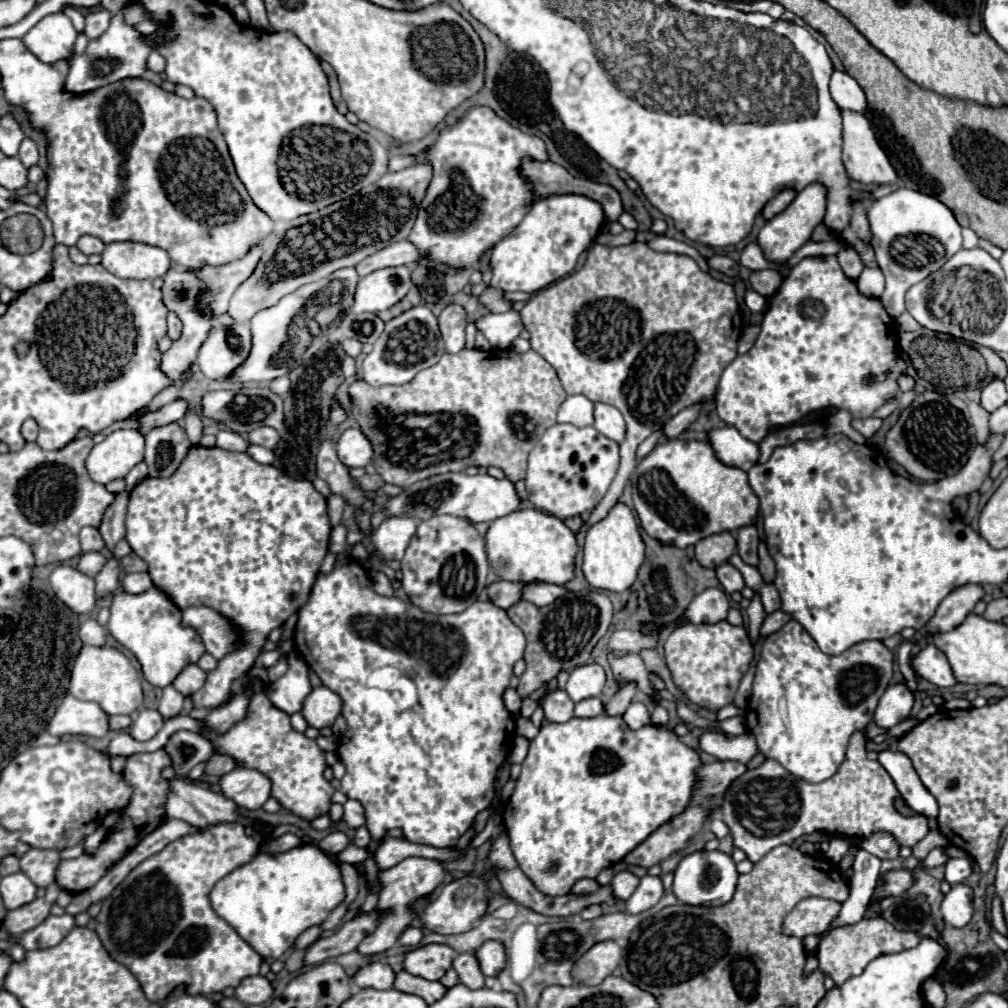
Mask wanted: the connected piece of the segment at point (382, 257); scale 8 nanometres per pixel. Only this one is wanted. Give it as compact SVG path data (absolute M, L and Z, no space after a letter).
M400 240L398 244L390 244L374 256L364 258L360 264L356 264L356 270L360 276L366 276L386 266L418 266L424 258L426 256L418 252L418 248L414 248L410 240Z

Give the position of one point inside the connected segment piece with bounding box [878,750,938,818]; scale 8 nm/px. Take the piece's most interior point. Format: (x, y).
(899, 766)

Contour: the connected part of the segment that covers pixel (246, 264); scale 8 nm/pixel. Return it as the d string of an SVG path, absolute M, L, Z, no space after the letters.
M262 246L252 248L242 260L224 264L224 266L204 266L194 270L204 282L208 282L208 292L200 296L200 306L204 312L210 312L214 316L220 316L228 310L230 296L234 290L254 272L260 256L262 256Z

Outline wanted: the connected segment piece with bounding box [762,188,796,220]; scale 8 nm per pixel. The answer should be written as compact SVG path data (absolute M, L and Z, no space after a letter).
M788 188L788 190L782 190L780 194L776 194L766 206L764 206L764 210L762 210L762 214L764 214L764 218L766 220L770 220L770 218L774 218L776 214L780 214L792 200L794 200L794 196L796 196L796 190L792 190L792 188Z

